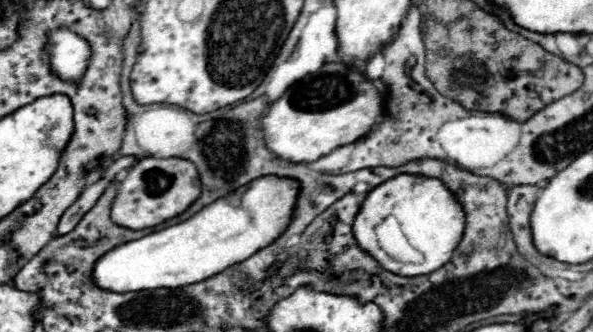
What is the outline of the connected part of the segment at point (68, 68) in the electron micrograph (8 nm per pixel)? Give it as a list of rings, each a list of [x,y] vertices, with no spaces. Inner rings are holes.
[[[67,26],[47,32],[45,52],[49,56],[51,72],[65,82],[79,82],[87,72],[91,60],[91,44],[87,38],[75,34]]]

